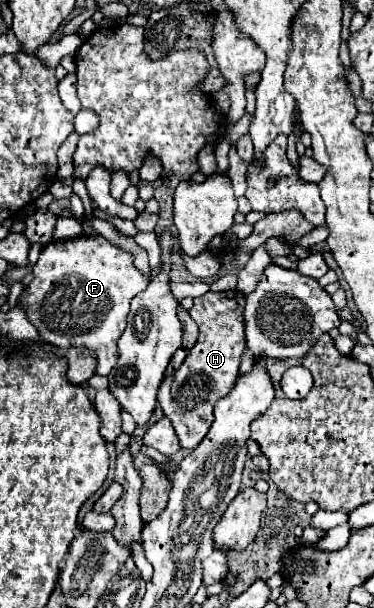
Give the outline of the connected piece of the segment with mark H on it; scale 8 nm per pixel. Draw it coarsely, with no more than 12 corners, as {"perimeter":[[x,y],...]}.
{"perimeter":[[239,290],[189,310],[197,344],[159,386],[183,448],[213,422],[245,346]]}

